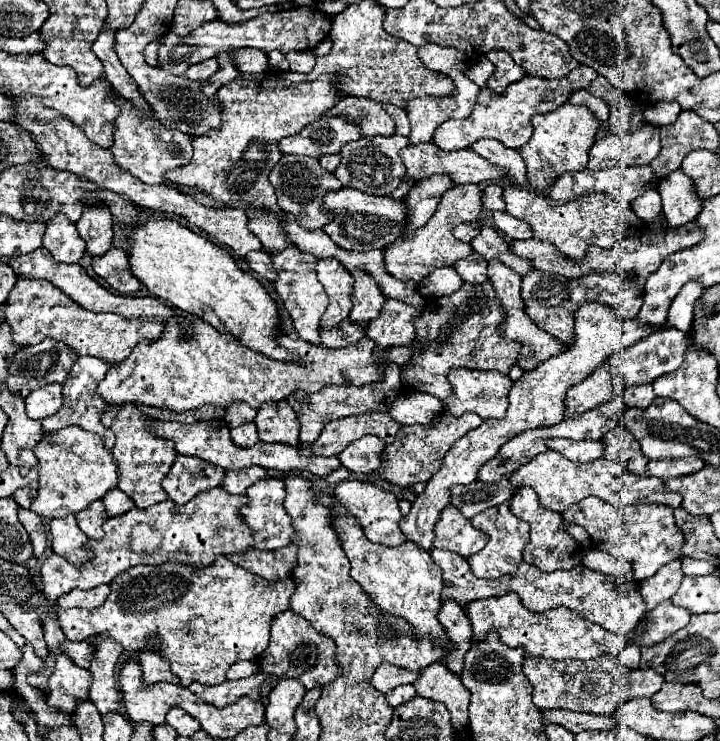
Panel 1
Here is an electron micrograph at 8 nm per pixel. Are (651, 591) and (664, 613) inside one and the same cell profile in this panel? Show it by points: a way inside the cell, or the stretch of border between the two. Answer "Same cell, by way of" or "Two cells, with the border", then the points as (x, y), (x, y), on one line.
Two cells, with the border (633, 633), (642, 631), (648, 611), (652, 611), (663, 600), (671, 599)

